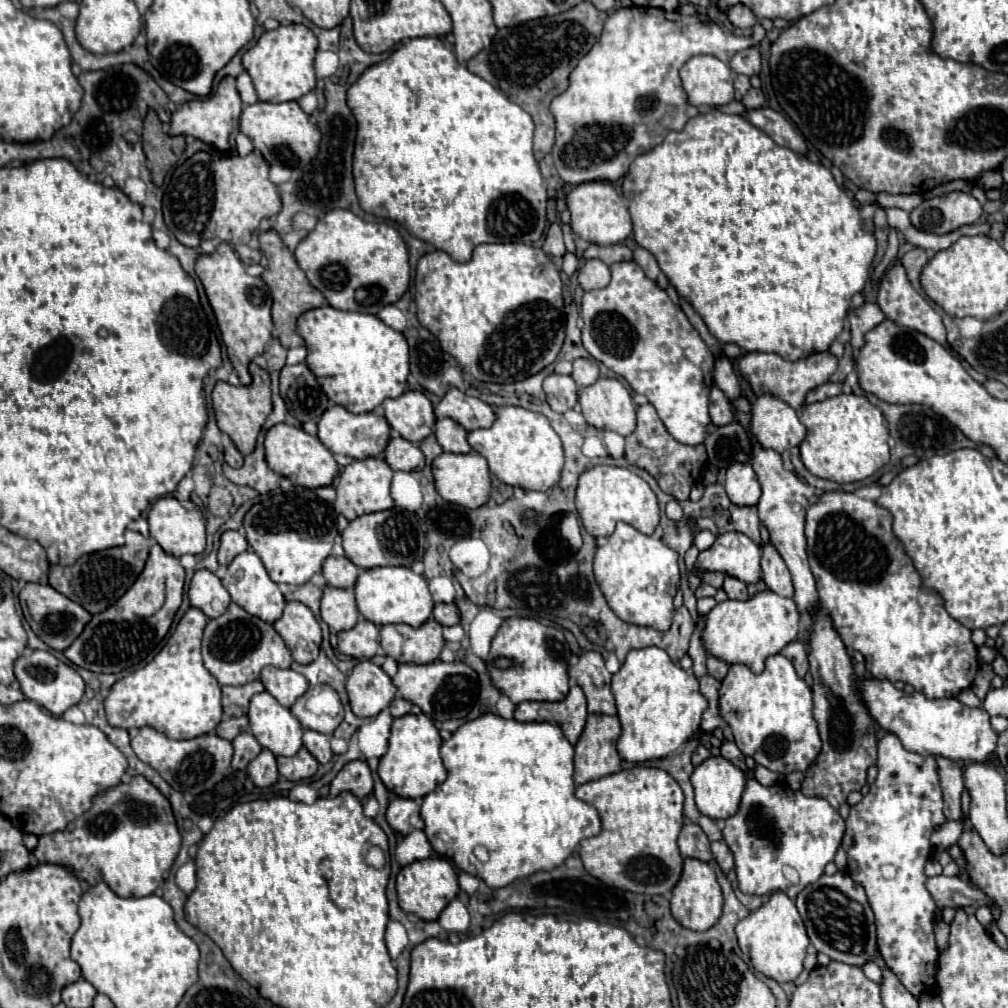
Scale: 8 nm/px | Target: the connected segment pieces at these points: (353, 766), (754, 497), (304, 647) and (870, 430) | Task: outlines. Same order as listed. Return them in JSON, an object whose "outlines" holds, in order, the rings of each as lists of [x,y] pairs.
{"outlines":[[[[352,761],[334,777],[330,785],[330,795],[336,797],[342,791],[354,793],[358,799],[364,799],[372,793],[372,773],[366,761]]],[[[732,463],[724,487],[734,505],[756,505],[760,499],[760,483],[750,463]]],[[[286,603],[284,615],[274,623],[274,629],[282,635],[284,643],[292,651],[294,661],[306,665],[318,657],[322,629],[314,613],[304,603]]],[[[836,395],[802,409],[800,421],[808,433],[800,445],[800,457],[806,469],[822,479],[836,483],[862,481],[874,475],[882,465],[890,461],[888,451],[888,427],[884,415],[864,395]]]]}

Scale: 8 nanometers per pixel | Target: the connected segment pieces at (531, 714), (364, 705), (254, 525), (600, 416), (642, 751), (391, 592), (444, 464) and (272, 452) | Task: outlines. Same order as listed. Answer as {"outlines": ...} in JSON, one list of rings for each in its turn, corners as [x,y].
{"outlines":[[[[578,685],[570,687],[570,693],[562,701],[554,703],[524,701],[516,707],[514,713],[516,721],[550,721],[560,725],[560,729],[564,729],[564,735],[572,745],[576,745],[576,741],[580,739],[586,727],[586,717],[588,717],[586,697]]],[[[370,659],[360,661],[352,669],[346,681],[346,691],[350,697],[352,713],[356,717],[374,717],[396,697],[396,687],[392,679]]],[[[312,491],[302,493],[270,493],[262,497],[244,517],[246,539],[254,553],[262,559],[274,583],[304,585],[314,573],[322,571],[322,563],[332,551],[338,535],[336,511]]],[[[598,379],[594,385],[580,389],[578,401],[582,407],[582,415],[586,417],[586,423],[596,429],[608,429],[616,431],[620,435],[630,435],[636,429],[636,405],[632,401],[630,391],[622,385],[618,379]]],[[[658,647],[634,649],[628,653],[624,665],[612,675],[612,693],[618,707],[618,719],[622,723],[622,735],[618,739],[618,753],[630,763],[642,763],[650,759],[662,759],[676,751],[686,739],[690,739],[698,727],[702,713],[708,707],[706,697],[698,691],[696,675],[686,673],[678,663],[674,663],[666,651]]],[[[374,567],[364,571],[356,581],[356,603],[358,611],[376,625],[406,623],[410,627],[420,627],[430,619],[434,609],[428,581],[408,567]]],[[[442,453],[434,459],[432,463],[432,473],[436,479],[436,489],[442,499],[462,505],[466,509],[476,509],[482,507],[490,499],[492,491],[492,481],[490,481],[490,469],[488,461],[478,455],[478,453],[468,453],[468,455],[456,455],[456,453]]],[[[278,423],[272,429],[268,429],[264,445],[266,445],[268,465],[272,465],[272,471],[280,473],[282,477],[288,477],[296,485],[302,485],[308,489],[326,487],[326,485],[332,485],[334,477],[338,477],[338,473],[340,473],[332,451],[326,449],[318,437],[308,435],[300,427]]]]}

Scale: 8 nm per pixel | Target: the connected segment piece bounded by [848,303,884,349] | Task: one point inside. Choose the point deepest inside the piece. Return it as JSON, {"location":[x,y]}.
{"location":[868,316]}

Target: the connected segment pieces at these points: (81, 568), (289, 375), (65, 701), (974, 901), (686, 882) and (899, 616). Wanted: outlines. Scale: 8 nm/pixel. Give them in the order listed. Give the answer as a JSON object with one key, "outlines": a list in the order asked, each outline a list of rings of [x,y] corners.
{"outlines":[[[[126,531],[126,543],[122,547],[84,555],[74,565],[50,565],[50,585],[58,593],[64,593],[68,599],[76,601],[78,605],[84,605],[90,615],[102,613],[104,609],[114,605],[126,593],[128,587],[134,585],[134,581],[144,569],[148,551],[150,539],[142,537],[138,531]]],[[[286,365],[280,373],[280,395],[288,405],[288,411],[300,421],[318,421],[328,409],[328,397],[318,385],[312,371],[300,365]]],[[[36,649],[30,657],[18,657],[14,665],[14,673],[26,699],[36,701],[44,709],[48,709],[52,715],[62,715],[66,709],[78,705],[84,697],[84,687],[86,687],[84,679],[70,665],[56,659],[50,651]]],[[[946,875],[930,877],[926,881],[926,889],[932,893],[932,899],[936,901],[938,907],[962,907],[962,905],[980,907],[980,905],[986,905],[986,907],[990,907],[994,919],[1000,917],[998,903],[994,903],[984,891],[972,889],[960,877],[946,877]]],[[[686,859],[684,861],[684,871],[682,877],[676,885],[676,889],[672,889],[672,915],[674,919],[692,929],[692,931],[708,931],[712,925],[716,925],[716,921],[722,915],[722,905],[724,905],[724,897],[722,897],[722,889],[718,885],[716,873],[714,869],[704,863],[704,861],[696,861],[696,859]]],[[[824,493],[806,513],[806,539],[820,605],[830,613],[838,635],[864,655],[866,669],[876,679],[908,683],[926,697],[958,697],[972,685],[980,667],[976,645],[970,639],[972,631],[948,615],[944,599],[936,591],[922,591],[922,575],[896,539],[888,509],[854,493]]]]}

